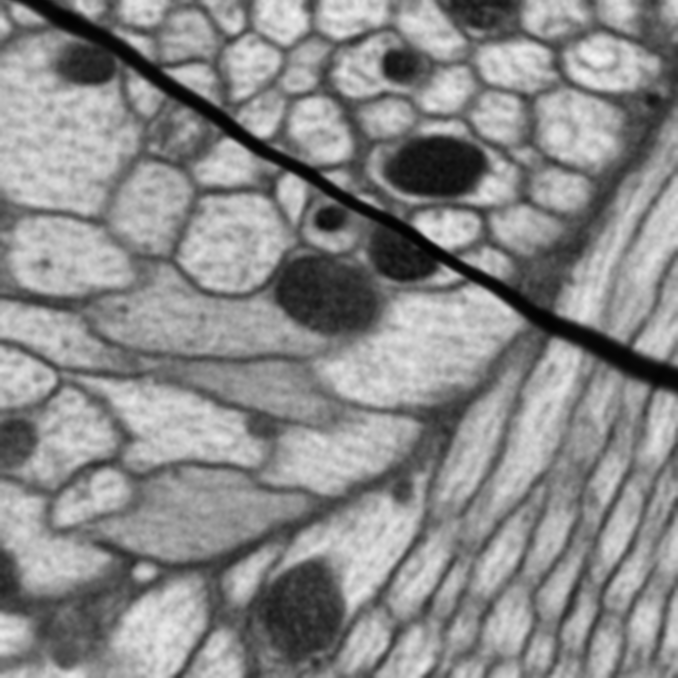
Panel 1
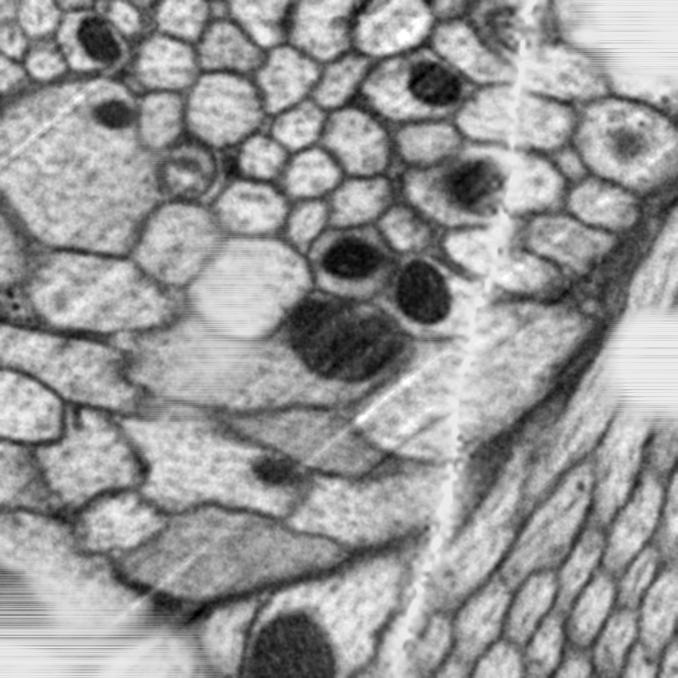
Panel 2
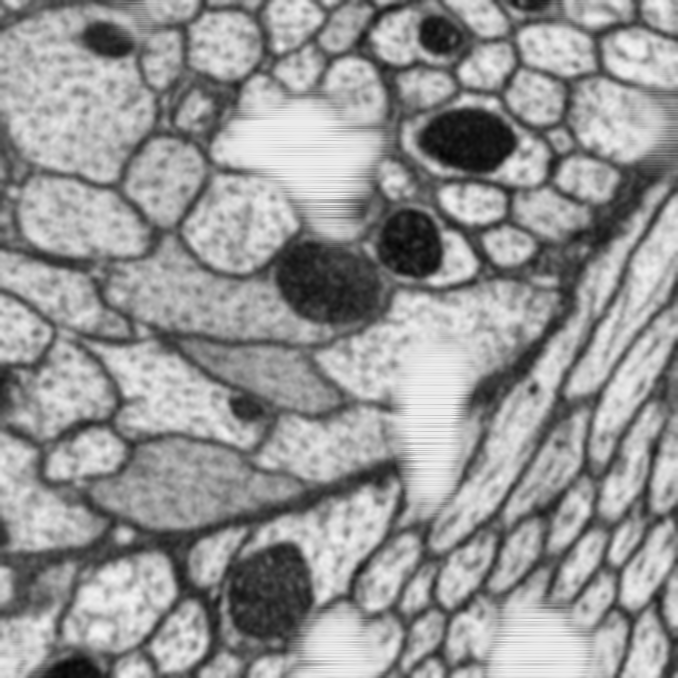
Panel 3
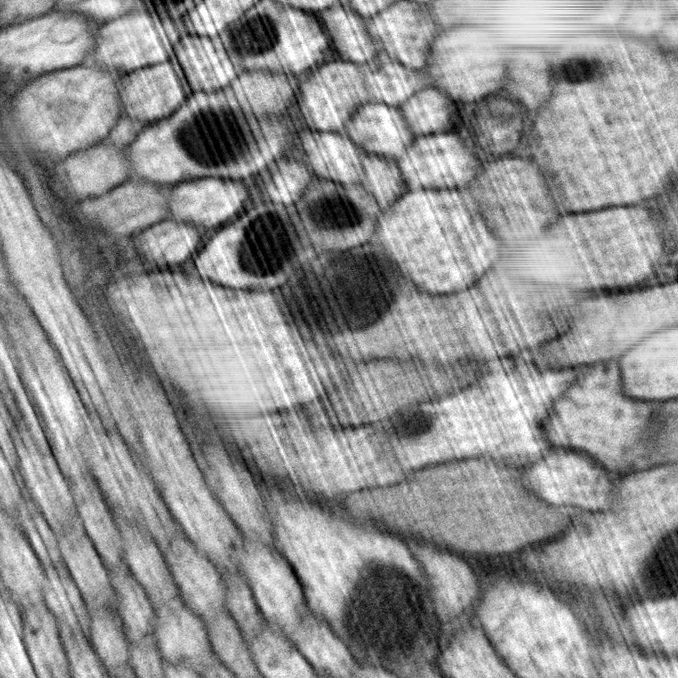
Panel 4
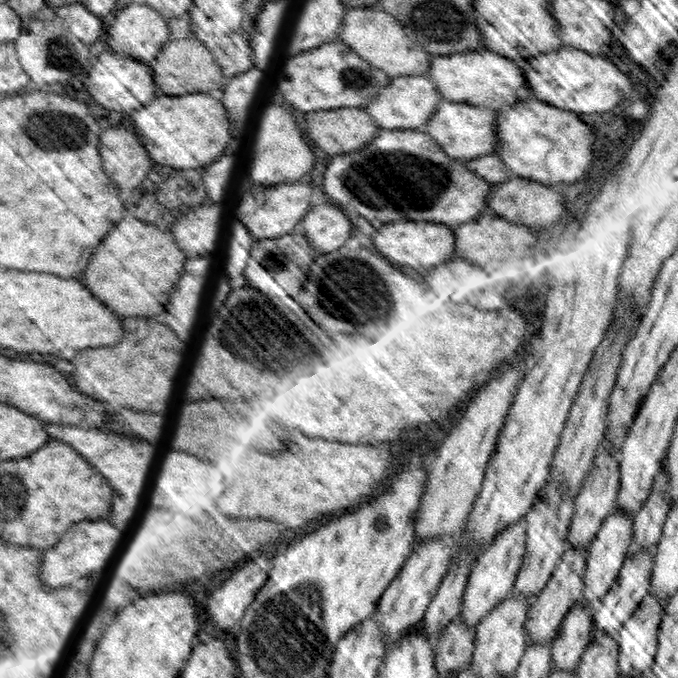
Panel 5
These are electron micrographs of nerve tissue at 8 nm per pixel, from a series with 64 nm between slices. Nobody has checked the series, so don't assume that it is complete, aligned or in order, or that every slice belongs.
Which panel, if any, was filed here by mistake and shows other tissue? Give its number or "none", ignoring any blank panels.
none

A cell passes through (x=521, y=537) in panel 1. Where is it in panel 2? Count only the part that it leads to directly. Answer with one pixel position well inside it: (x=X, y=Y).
(x=479, y=625)

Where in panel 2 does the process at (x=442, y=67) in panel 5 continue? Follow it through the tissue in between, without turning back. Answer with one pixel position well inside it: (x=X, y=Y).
(x=558, y=72)

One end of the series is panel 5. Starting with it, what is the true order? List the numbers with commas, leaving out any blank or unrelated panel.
5, 1, 3, 4, 2

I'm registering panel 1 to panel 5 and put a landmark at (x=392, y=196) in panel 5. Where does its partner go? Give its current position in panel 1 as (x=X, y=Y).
(x=424, y=179)

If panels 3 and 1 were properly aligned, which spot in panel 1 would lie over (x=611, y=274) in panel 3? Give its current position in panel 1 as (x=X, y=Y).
(x=593, y=293)

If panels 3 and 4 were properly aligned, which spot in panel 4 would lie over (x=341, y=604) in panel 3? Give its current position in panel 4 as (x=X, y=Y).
(x=309, y=609)

